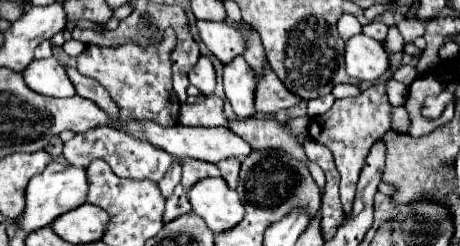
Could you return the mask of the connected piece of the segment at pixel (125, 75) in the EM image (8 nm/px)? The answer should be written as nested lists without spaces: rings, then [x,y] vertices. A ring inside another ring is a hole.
[[[167,29],[159,43],[147,47],[135,43],[119,47],[87,45],[77,57],[77,69],[99,81],[111,93],[119,105],[119,117],[151,117],[151,121],[159,121],[161,125],[175,125],[181,107],[171,85],[171,49],[175,49],[175,41],[175,31]]]

